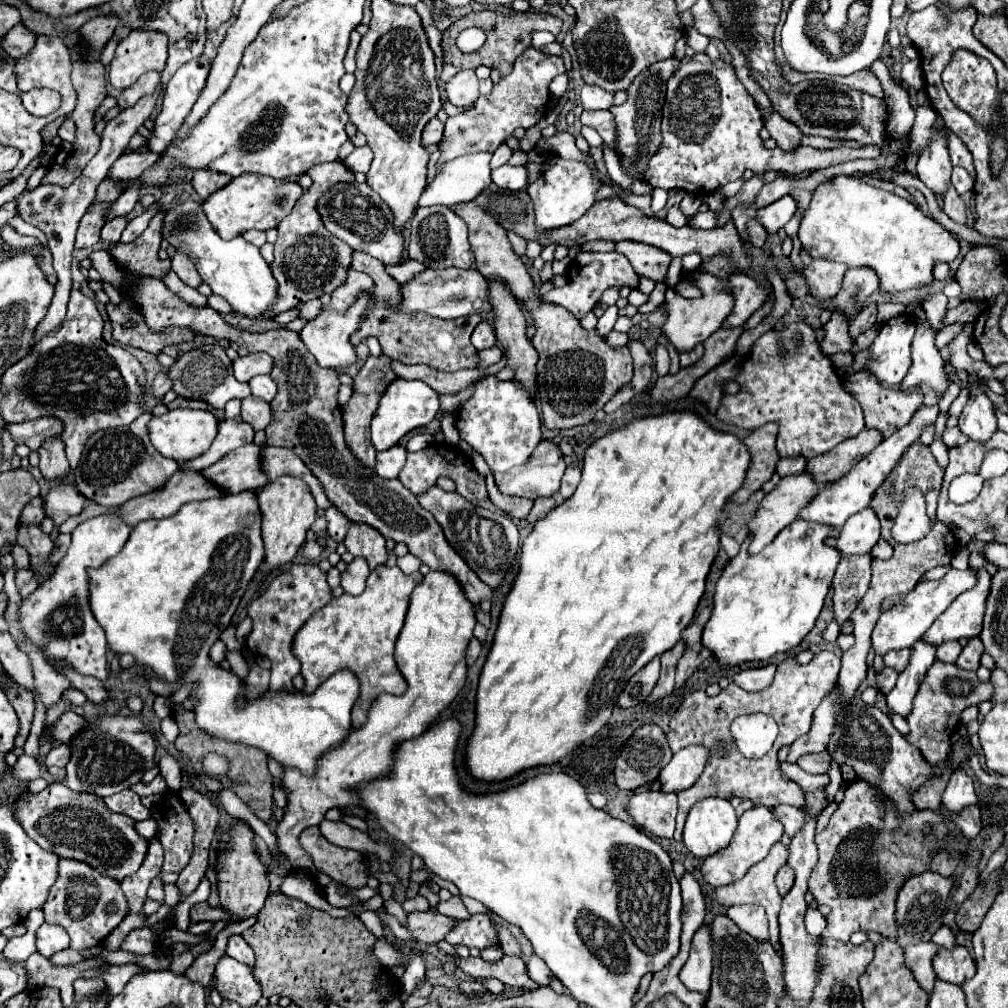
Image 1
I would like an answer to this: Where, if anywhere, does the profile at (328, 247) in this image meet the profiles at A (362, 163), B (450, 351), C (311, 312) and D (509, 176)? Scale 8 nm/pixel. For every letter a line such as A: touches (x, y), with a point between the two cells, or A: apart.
A: touches (346, 167)
B: touches (351, 258)
C: touches (310, 299)
D: apart

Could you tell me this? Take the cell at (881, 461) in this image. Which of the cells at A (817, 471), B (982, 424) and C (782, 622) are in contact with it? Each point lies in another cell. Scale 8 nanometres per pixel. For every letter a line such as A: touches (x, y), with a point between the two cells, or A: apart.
A: touches (857, 463)
B: apart
C: touches (832, 525)

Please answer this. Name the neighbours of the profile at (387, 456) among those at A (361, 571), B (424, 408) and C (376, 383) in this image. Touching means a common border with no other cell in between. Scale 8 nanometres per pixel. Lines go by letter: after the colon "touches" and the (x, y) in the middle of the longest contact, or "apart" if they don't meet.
A: apart
B: touches (387, 448)
C: touches (375, 460)

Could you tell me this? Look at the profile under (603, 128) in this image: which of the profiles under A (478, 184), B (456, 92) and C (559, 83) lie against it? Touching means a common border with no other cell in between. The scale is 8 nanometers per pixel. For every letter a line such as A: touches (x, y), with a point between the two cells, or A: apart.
A: apart
B: apart
C: apart

